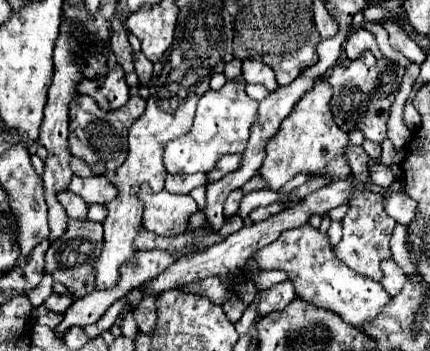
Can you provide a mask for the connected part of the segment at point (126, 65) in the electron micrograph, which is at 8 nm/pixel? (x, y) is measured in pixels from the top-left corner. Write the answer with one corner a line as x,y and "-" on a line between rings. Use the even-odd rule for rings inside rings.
111,25
111,49
117,57
117,63
125,69
125,79
127,79
127,85
139,85
139,79
137,79
137,73
133,71
133,49
127,41
127,31
125,31
125,25

